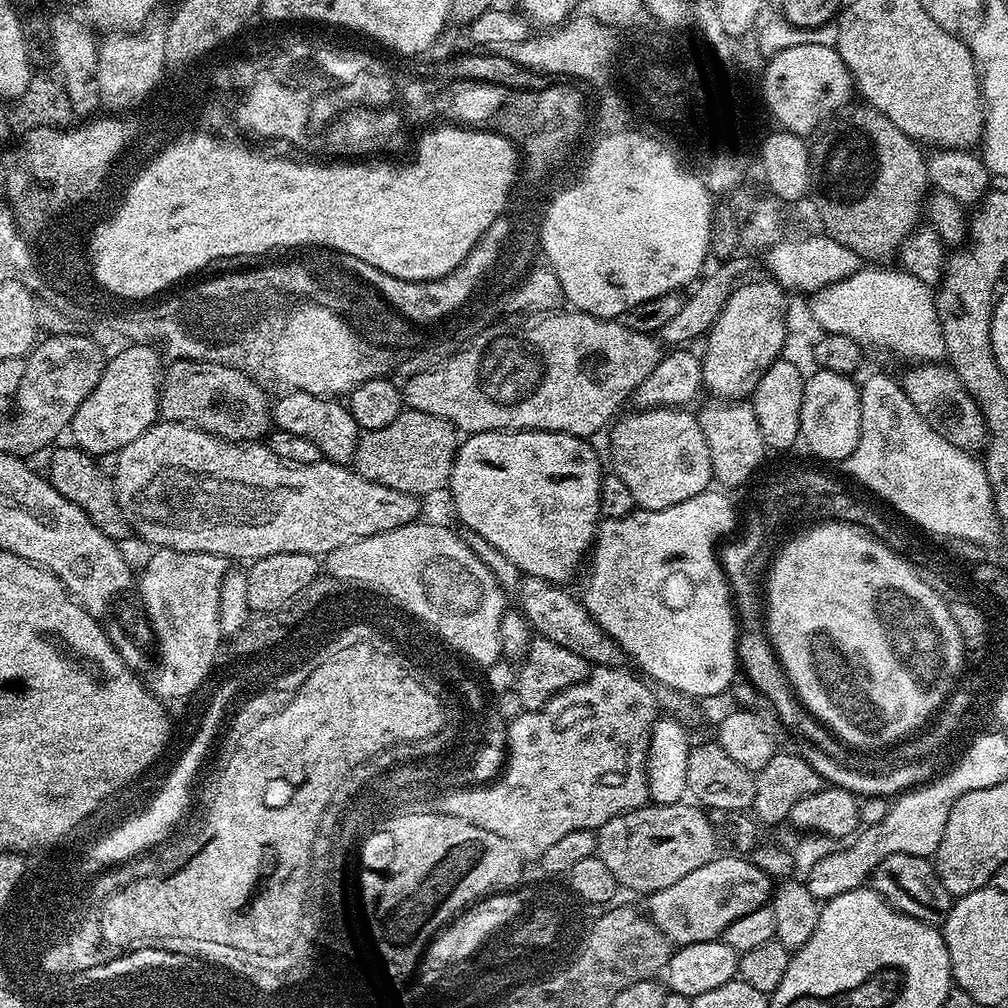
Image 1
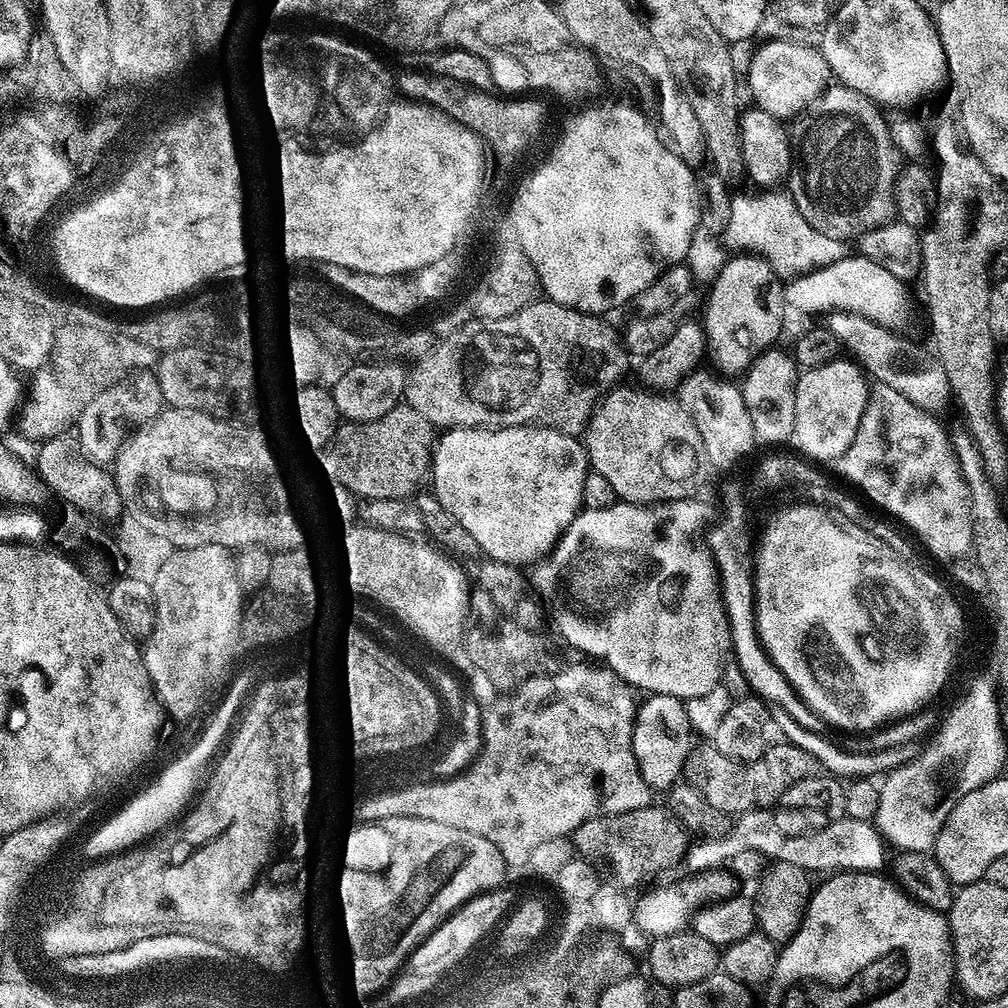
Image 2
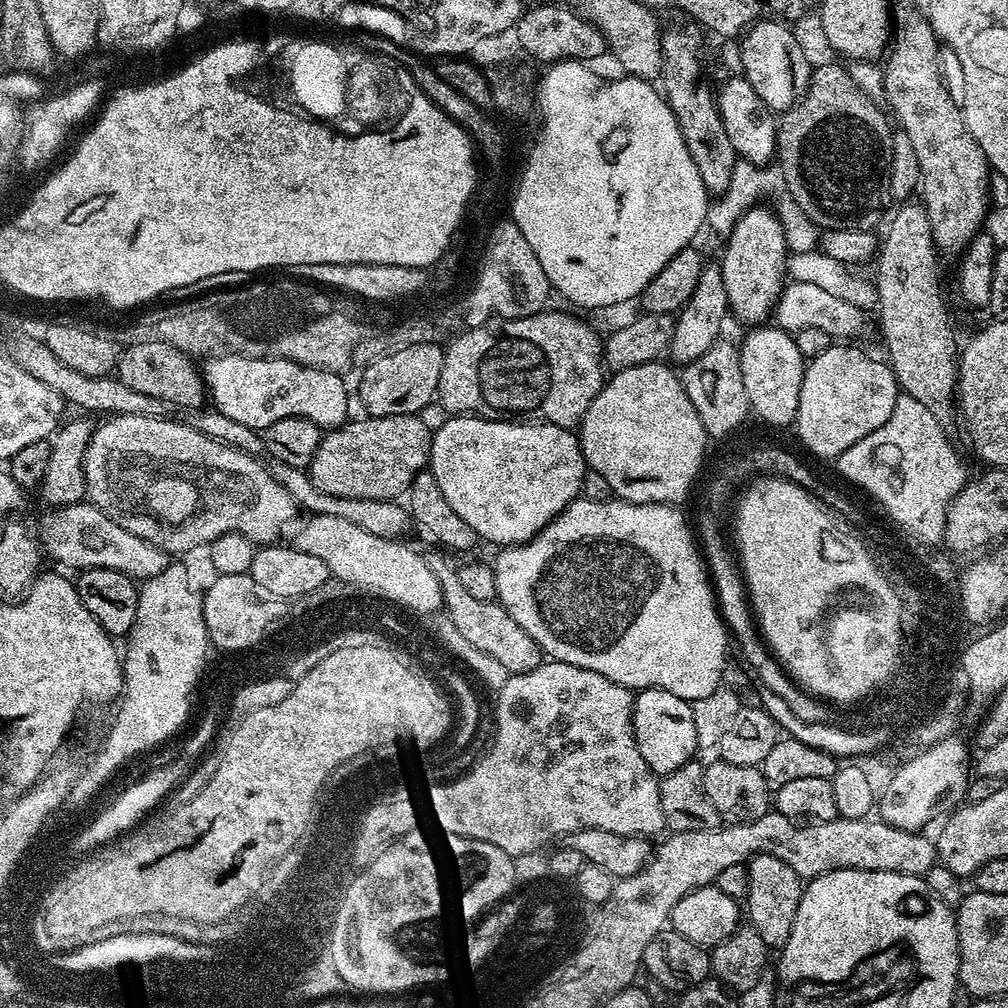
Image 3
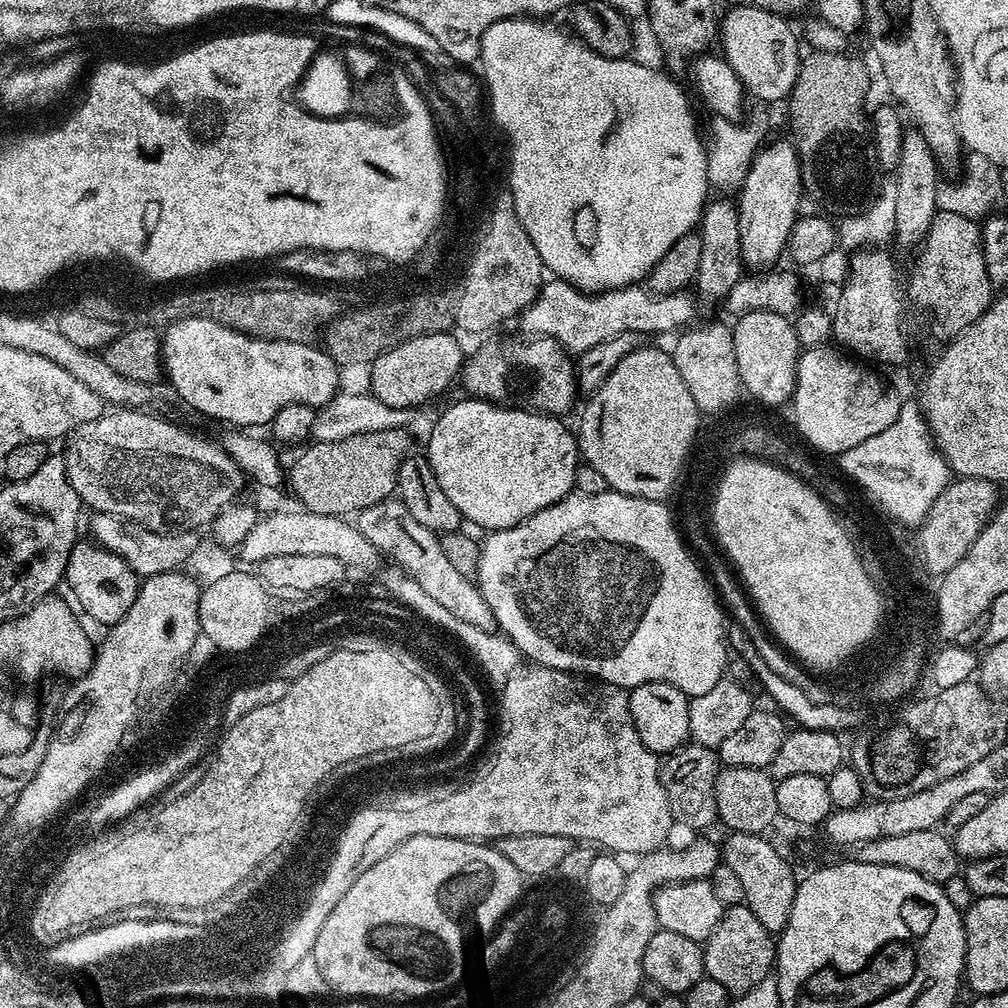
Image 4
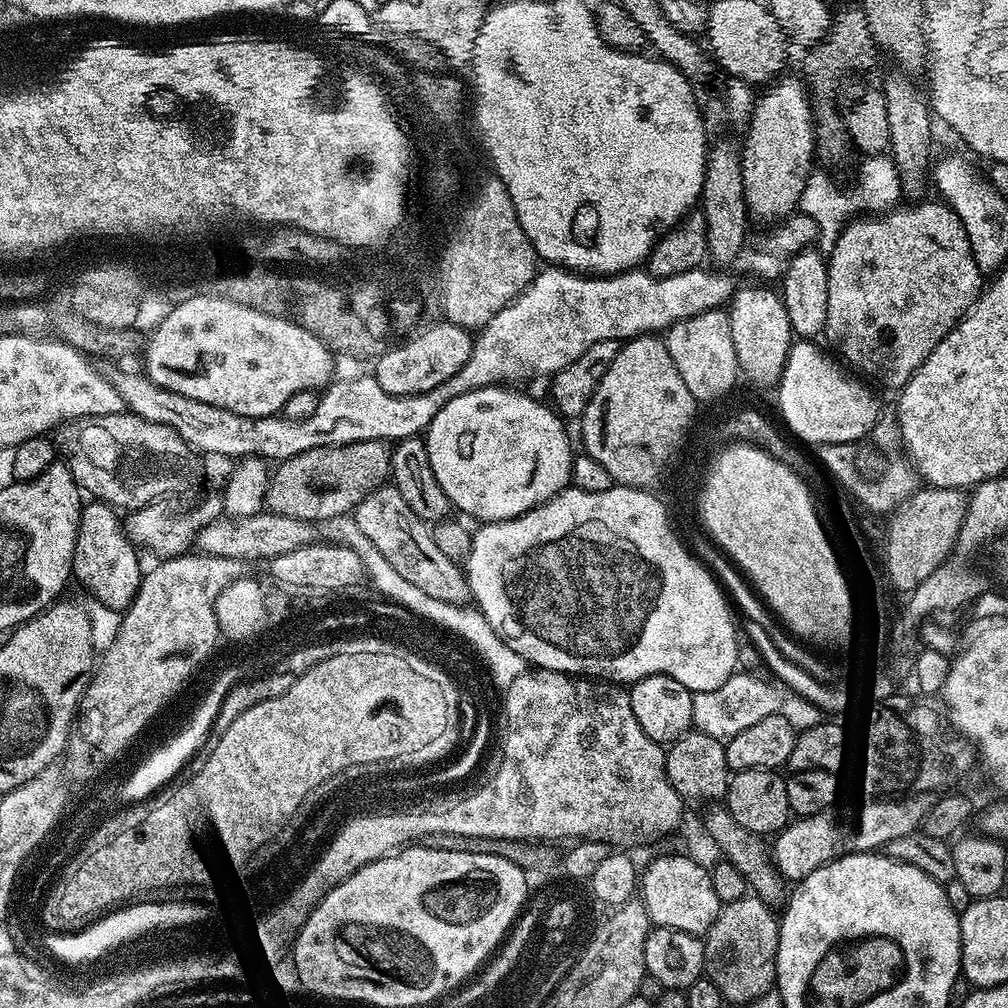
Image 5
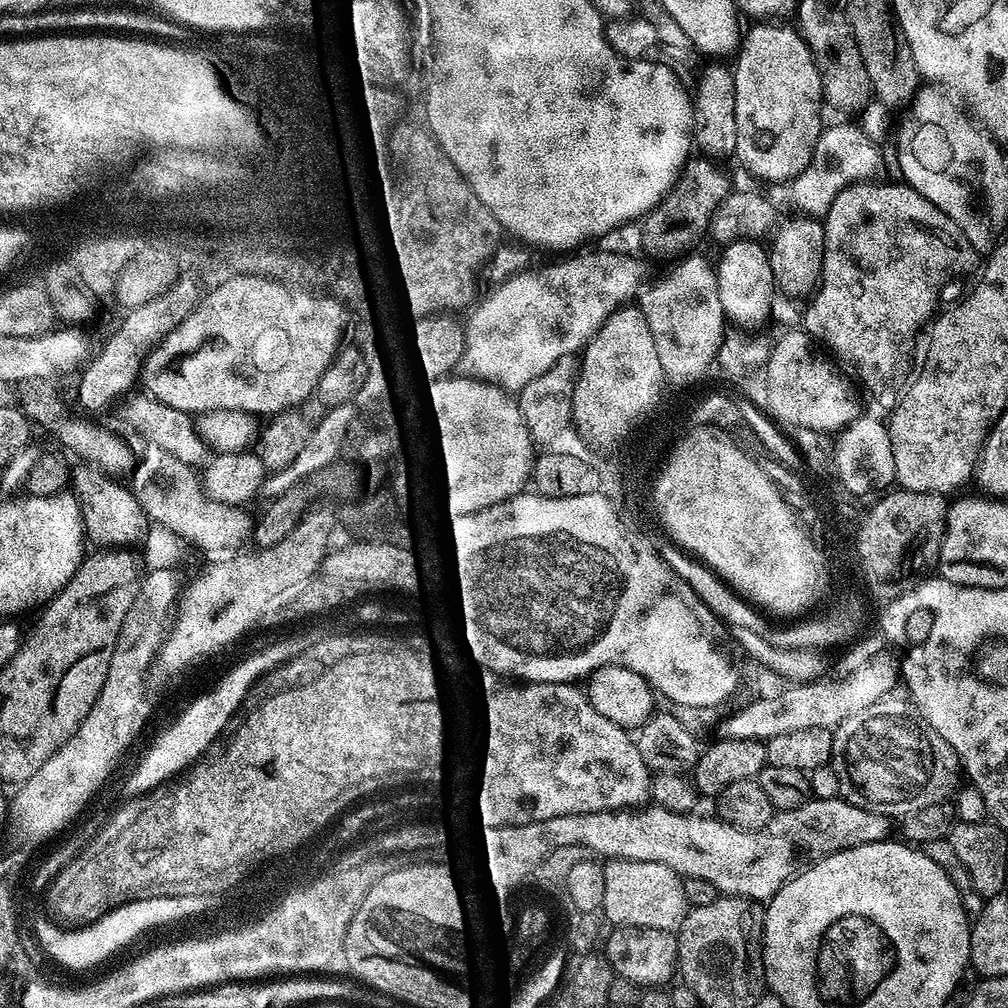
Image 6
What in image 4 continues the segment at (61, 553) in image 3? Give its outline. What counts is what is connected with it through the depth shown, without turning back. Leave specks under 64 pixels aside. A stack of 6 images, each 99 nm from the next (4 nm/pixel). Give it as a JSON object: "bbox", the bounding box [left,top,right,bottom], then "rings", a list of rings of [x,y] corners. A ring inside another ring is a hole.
{"bbox":[86,512,202,578],"rings":[[[92,512],[89,517],[89,520],[88,517],[86,520],[86,528],[88,524],[89,530],[92,531],[91,539],[107,551],[116,554],[118,558],[124,559],[140,578],[181,571],[202,537],[196,530],[151,532],[141,524],[124,520],[112,512]]]}

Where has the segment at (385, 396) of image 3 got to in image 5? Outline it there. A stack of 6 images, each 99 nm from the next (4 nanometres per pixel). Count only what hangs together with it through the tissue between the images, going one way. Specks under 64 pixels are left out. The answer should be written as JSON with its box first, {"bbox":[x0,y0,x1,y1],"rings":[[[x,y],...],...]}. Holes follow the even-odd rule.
{"bbox":[374,323,474,396],"rings":[[[446,323],[443,328],[421,334],[413,341],[384,352],[374,360],[374,375],[382,390],[395,396],[418,394],[426,390],[434,390],[446,378],[458,374],[462,366],[470,358],[474,336],[469,329],[457,324]]]}

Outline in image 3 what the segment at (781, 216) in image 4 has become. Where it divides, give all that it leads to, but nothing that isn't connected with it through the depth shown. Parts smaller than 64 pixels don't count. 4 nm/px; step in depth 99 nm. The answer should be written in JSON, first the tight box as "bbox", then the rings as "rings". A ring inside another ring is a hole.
{"bbox":[718,206,790,326],"rings":[[[755,206],[744,210],[741,218],[733,226],[732,232],[723,241],[724,257],[718,260],[722,284],[726,286],[726,298],[728,307],[733,317],[737,316],[747,326],[760,326],[764,320],[773,315],[776,304],[779,301],[780,293],[786,285],[786,265],[790,251],[786,238],[783,236],[783,226],[779,222],[775,211],[771,207]]]}

